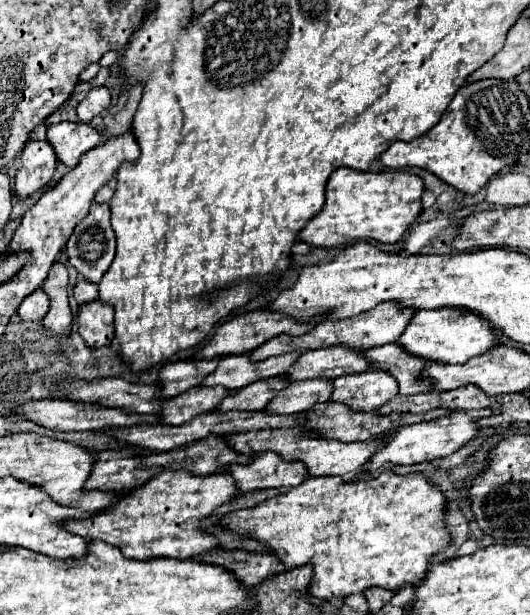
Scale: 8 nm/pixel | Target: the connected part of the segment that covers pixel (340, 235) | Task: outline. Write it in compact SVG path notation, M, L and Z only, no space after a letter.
M337 168L327 182L323 210L299 232L299 240L311 246L335 248L355 240L375 240L395 244L421 212L423 180L409 172L357 172Z

